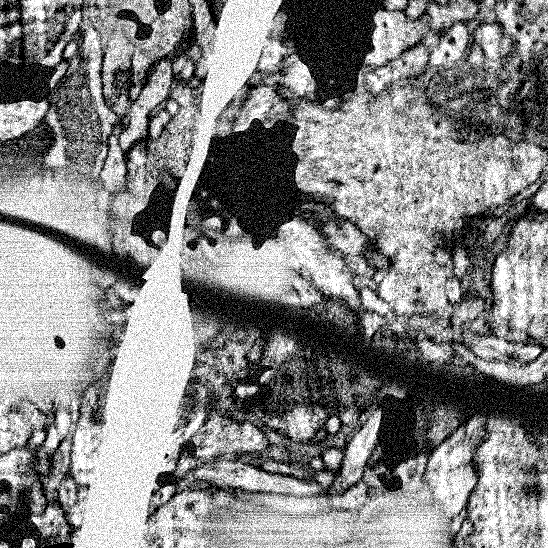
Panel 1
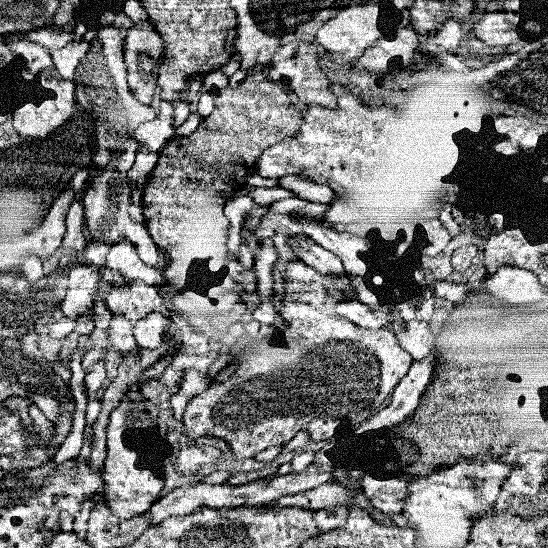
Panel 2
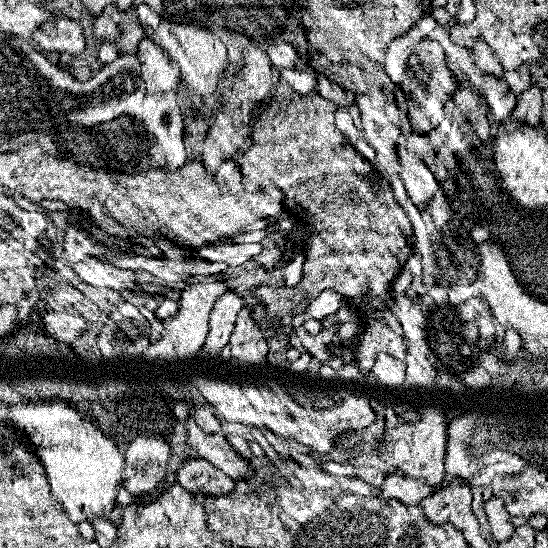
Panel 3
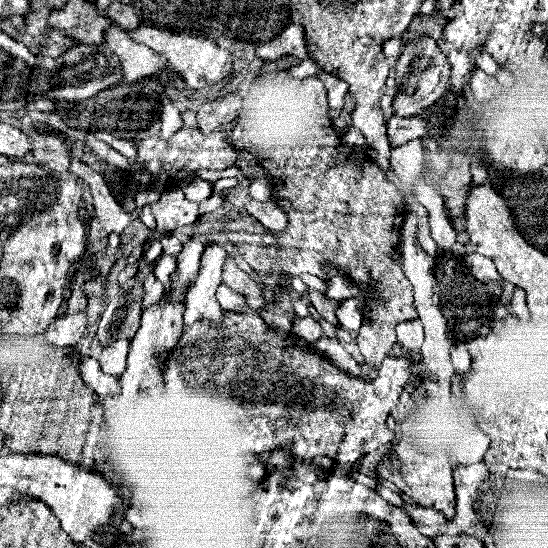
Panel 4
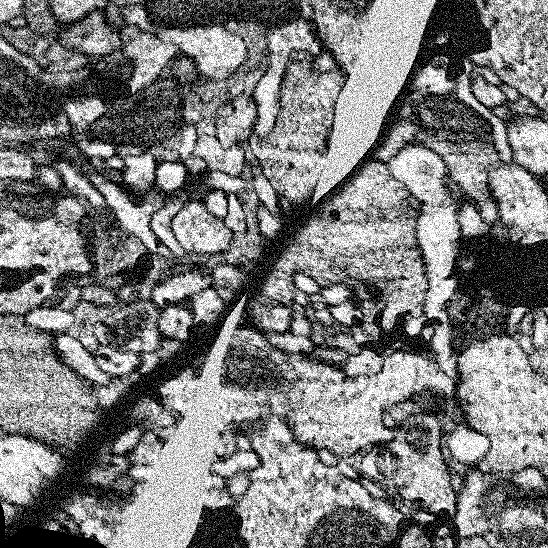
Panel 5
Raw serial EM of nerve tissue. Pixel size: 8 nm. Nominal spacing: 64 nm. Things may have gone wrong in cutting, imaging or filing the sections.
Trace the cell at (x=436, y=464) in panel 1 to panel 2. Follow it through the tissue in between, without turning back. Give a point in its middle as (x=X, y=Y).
(x=440, y=509)

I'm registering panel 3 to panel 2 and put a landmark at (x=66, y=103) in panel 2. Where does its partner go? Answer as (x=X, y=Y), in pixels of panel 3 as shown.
(x=504, y=155)

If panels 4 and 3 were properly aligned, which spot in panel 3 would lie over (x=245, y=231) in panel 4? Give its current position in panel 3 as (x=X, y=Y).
(x=258, y=288)

